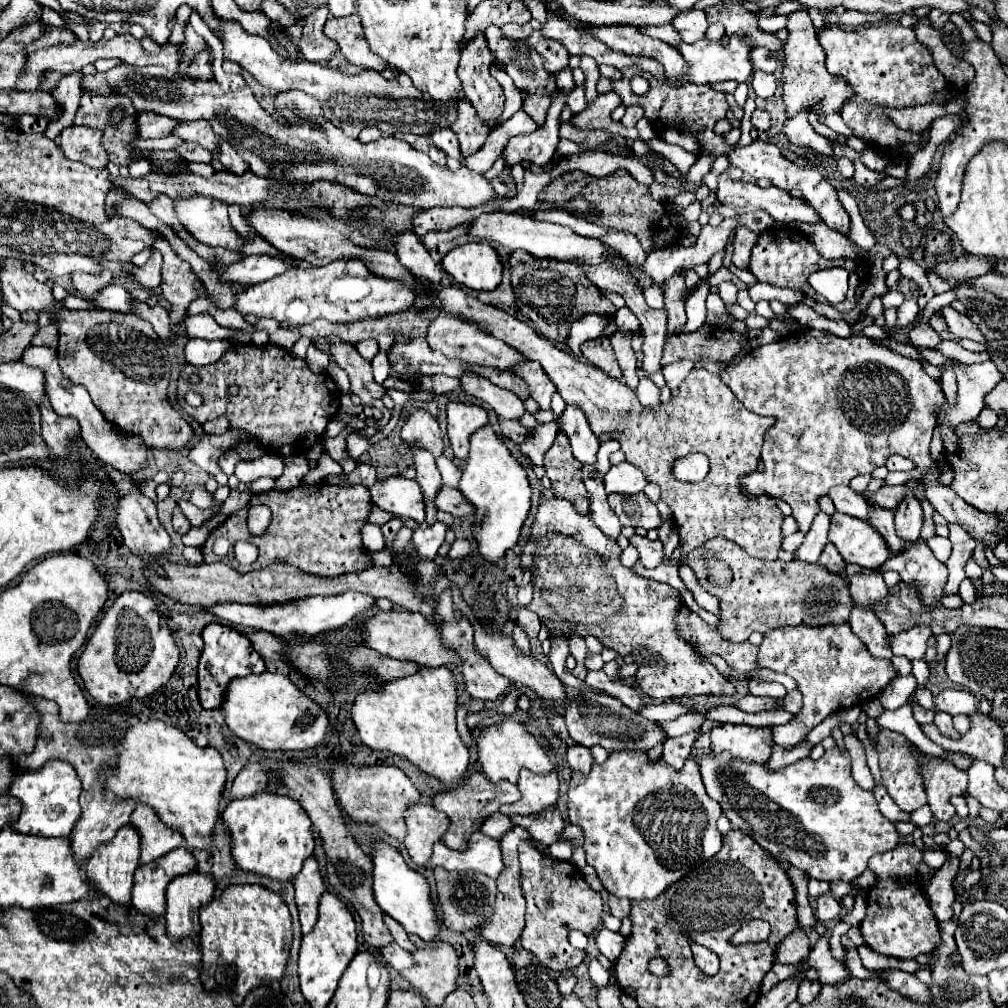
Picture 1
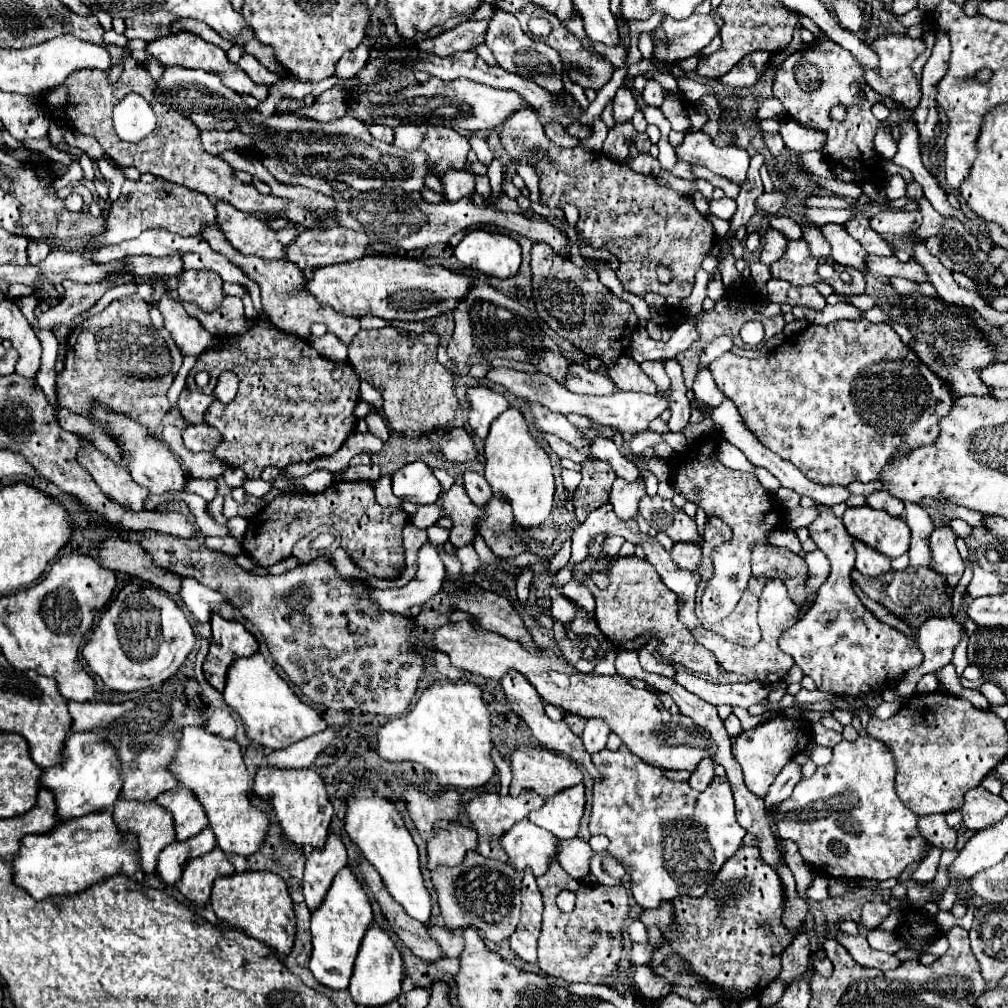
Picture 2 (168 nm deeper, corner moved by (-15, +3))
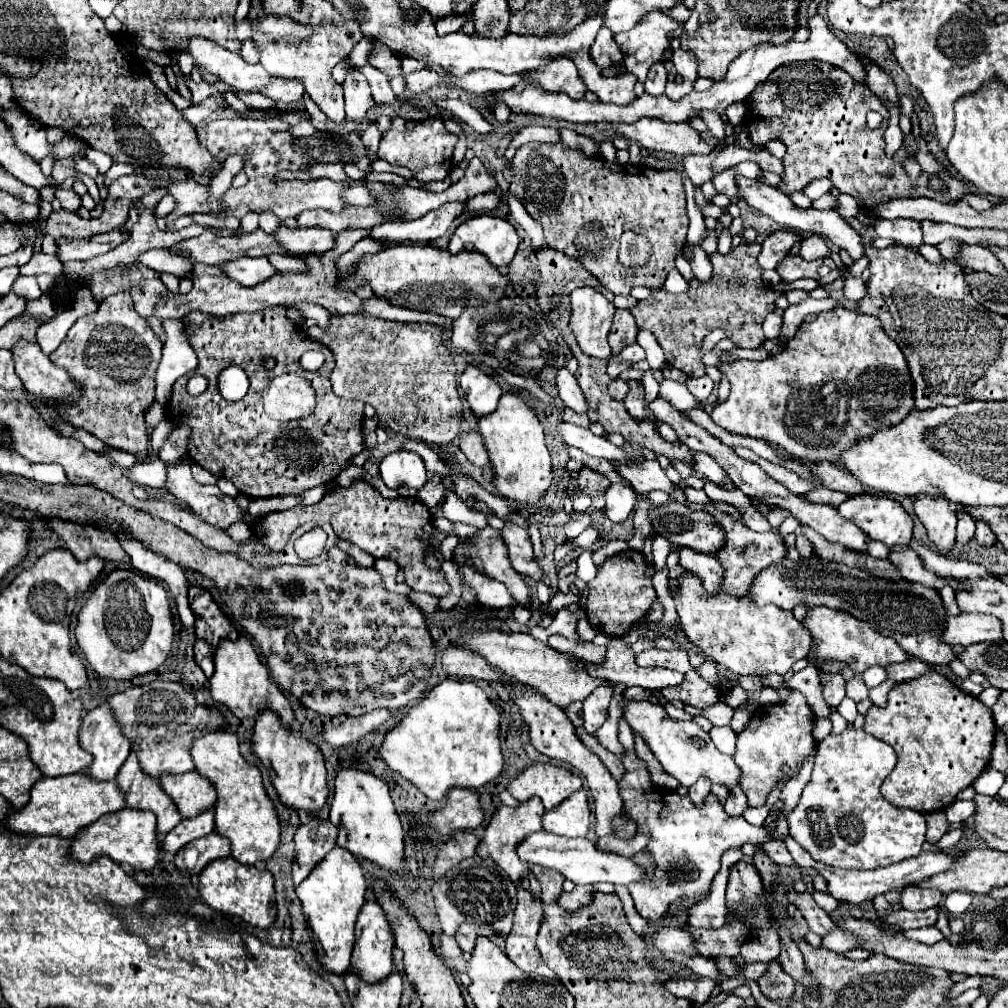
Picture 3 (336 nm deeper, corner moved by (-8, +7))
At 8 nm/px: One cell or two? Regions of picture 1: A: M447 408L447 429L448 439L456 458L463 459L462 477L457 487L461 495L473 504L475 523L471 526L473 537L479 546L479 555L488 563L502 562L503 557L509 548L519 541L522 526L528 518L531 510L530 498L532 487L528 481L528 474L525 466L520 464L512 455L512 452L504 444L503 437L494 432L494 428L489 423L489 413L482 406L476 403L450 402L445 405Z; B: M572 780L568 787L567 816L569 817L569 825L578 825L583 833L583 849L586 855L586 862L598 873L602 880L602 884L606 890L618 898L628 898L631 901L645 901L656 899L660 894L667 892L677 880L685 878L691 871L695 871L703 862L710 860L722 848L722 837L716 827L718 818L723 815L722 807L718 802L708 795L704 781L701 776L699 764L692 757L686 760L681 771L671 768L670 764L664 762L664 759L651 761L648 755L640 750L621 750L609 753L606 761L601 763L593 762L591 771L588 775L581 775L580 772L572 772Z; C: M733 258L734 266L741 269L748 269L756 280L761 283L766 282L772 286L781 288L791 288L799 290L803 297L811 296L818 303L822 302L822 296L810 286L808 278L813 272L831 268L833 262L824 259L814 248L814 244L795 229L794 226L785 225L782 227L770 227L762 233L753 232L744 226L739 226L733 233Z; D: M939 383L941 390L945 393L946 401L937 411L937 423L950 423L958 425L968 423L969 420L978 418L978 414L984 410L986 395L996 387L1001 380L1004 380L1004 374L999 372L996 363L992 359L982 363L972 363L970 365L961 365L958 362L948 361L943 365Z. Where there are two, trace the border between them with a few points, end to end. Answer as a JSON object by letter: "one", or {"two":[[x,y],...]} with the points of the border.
{"A":{"two":[[488,423],[476,429],[469,436],[469,448],[465,460]]},"B":"one","C":{"two":[[759,233],[751,249],[747,268]]},"D":{"two":[[944,370],[950,368],[956,378],[955,401],[952,405],[946,400]]}}

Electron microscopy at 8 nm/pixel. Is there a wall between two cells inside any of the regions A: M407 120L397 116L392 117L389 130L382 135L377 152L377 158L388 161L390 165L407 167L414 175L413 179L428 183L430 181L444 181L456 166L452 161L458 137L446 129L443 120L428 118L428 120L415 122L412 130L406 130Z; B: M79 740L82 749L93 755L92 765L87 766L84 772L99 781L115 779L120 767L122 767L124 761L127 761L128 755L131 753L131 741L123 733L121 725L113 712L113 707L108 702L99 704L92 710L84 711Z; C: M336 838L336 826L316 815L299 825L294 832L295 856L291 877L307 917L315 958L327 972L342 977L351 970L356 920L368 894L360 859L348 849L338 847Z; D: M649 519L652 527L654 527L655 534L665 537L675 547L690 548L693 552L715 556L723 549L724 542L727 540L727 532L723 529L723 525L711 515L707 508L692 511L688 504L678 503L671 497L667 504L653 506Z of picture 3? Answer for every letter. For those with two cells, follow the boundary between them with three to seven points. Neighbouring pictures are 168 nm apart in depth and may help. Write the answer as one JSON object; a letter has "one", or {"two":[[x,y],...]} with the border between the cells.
{"A":"one","B":"one","C":{"two":[[337,846],[315,866],[295,886]]},"D":"one"}

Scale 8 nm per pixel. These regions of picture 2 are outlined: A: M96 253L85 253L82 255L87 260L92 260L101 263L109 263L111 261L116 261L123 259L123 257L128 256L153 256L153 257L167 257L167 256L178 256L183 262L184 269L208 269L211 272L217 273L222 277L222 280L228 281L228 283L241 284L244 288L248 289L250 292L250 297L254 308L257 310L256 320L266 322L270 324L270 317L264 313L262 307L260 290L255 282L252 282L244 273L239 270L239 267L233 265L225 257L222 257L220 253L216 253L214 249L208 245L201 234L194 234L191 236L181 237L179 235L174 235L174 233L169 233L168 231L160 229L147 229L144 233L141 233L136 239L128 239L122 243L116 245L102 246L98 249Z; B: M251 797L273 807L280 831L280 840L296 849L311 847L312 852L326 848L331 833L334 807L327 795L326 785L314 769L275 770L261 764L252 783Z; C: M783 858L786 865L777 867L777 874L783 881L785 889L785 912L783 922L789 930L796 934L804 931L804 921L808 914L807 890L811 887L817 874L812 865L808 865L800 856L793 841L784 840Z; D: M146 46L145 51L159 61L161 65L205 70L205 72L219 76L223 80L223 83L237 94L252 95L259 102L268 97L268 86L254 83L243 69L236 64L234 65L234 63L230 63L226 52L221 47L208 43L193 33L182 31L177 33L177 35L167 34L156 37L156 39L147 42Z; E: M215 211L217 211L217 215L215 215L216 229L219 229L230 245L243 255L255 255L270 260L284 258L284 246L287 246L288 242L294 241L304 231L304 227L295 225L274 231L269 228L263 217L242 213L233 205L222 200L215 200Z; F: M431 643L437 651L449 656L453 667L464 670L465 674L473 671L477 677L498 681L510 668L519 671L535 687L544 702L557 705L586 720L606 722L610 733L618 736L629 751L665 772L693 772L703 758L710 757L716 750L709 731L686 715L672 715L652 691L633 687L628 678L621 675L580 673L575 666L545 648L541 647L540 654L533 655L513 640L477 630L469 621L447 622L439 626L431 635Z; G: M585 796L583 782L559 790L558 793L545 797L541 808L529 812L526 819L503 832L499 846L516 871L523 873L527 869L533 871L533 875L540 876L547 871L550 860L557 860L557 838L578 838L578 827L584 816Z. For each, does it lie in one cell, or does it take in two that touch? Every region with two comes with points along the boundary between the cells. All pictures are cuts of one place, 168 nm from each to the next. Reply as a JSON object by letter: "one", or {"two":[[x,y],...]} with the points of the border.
{"A":"one","B":"one","C":{"two":[[786,865],[793,878],[795,892],[806,901]]},"D":"one","E":"one","F":"one","G":{"two":[[526,819],[548,830],[556,838]]}}

